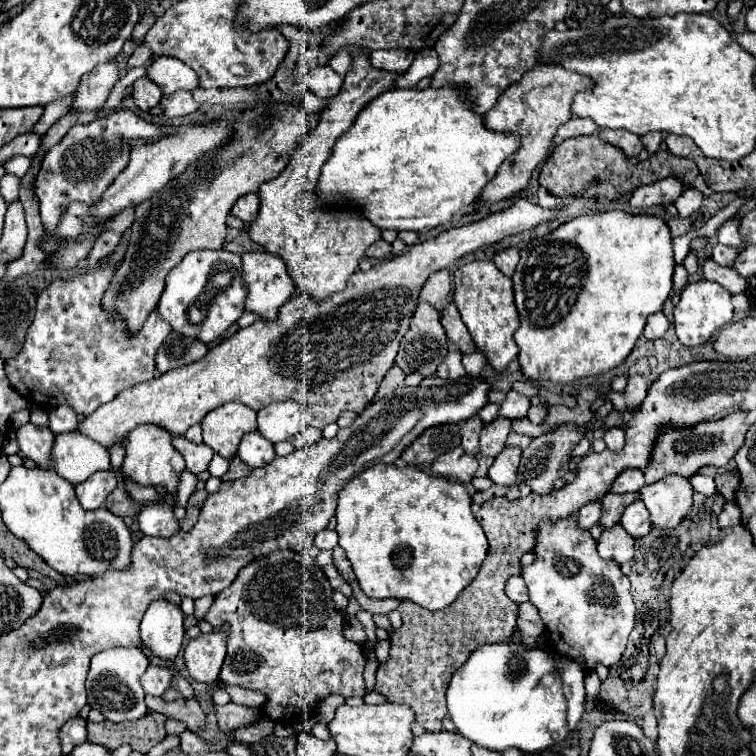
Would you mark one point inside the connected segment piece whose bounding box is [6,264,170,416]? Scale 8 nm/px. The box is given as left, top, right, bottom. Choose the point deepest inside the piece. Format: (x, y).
(74, 354)

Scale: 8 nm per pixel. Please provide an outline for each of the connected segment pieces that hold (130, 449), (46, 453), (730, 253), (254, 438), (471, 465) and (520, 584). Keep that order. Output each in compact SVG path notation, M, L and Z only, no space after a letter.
M138 426L128 434L126 456L120 466L122 478L128 478L140 486L164 486L168 490L168 494L174 496L184 468L186 468L186 462L174 450L172 436L166 430L160 430L156 426Z
M28 422L16 430L16 436L22 456L34 460L42 470L52 470L54 434L50 432L50 428L40 428Z
M718 244L718 246L714 246L714 250L712 250L712 258L714 258L718 264L722 264L722 266L732 266L734 258L736 258L740 252L742 252L742 250L736 250L736 254L734 254L734 250L728 250L724 244Z
M250 432L242 438L240 446L238 446L238 458L248 464L250 468L258 468L258 466L266 466L268 462L274 460L274 446L272 442L268 442L262 434L258 432Z
M454 448L448 450L448 454L442 454L440 458L436 458L430 466L430 472L436 476L446 476L446 478L456 478L460 482L470 482L474 472L476 472L476 458L468 456L462 452L462 448Z
M512 576L508 582L506 582L506 594L512 602L516 604L522 604L522 602L528 602L528 590L526 590L526 584L520 576Z

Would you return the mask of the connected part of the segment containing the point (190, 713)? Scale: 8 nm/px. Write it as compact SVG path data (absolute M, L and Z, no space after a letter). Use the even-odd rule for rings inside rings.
M146 696L146 706L154 712L160 712L184 722L192 732L198 732L200 728L204 728L206 716L196 698L180 698L180 700L166 702L164 698L158 698L158 696Z

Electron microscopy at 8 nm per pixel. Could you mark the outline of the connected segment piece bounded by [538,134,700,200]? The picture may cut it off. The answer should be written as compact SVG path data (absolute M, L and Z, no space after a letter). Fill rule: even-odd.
M596 134L592 136L578 136L564 140L558 144L544 166L540 168L538 182L552 194L552 196L574 196L592 200L596 196L606 196L608 200L620 200L626 194L632 194L638 186L654 184L662 178L680 178L684 186L692 186L698 178L698 166L682 156L674 156L668 150L652 154L648 160L640 164L632 164L620 148L604 142Z

